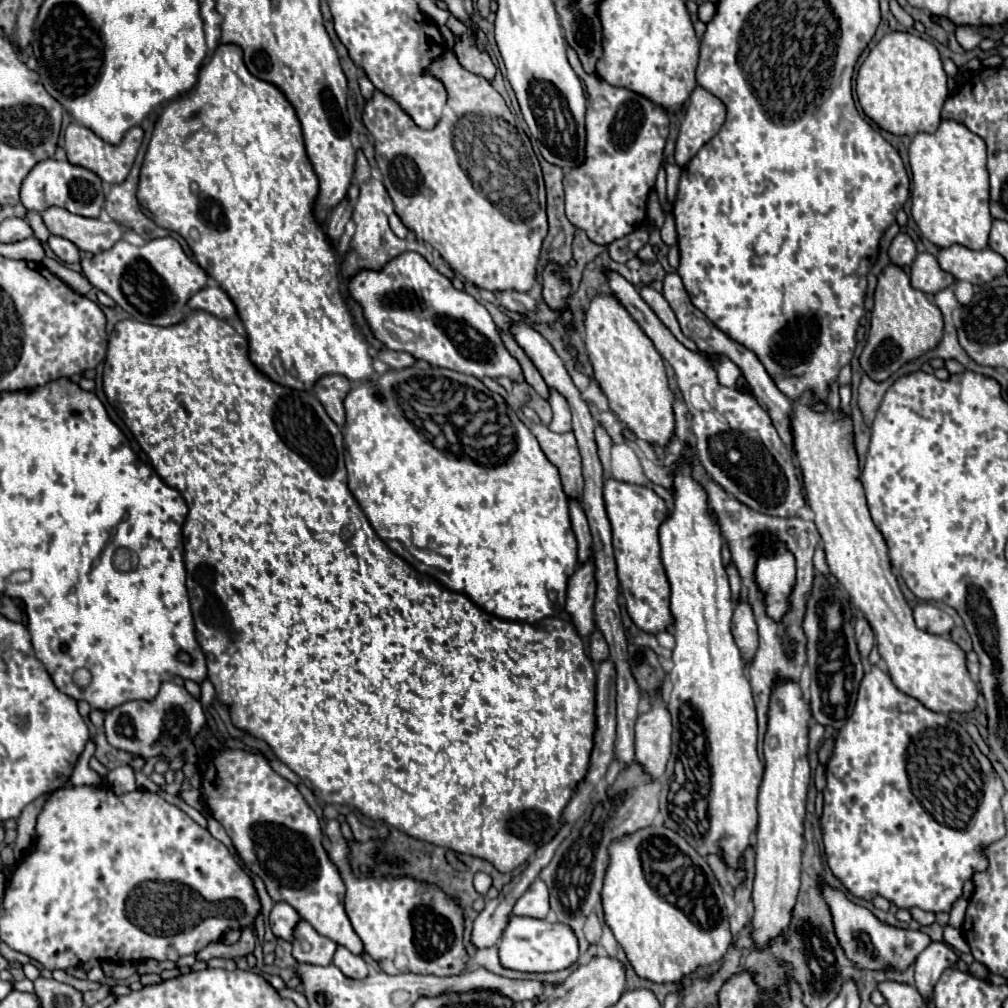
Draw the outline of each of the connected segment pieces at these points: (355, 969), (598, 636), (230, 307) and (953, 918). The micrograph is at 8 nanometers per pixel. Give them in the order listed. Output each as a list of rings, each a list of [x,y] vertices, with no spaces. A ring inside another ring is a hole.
[[[338,947],[332,963],[350,979],[364,979],[368,977],[368,963],[362,955],[350,953],[346,947]]]
[[[596,629],[592,635],[588,635],[588,649],[590,649],[590,659],[592,661],[608,659],[608,645],[606,645],[600,629]]]
[[[210,285],[210,287],[202,289],[200,293],[196,293],[188,301],[188,305],[192,309],[200,309],[200,311],[212,313],[212,315],[216,315],[220,319],[238,319],[236,305],[232,303],[228,293],[220,285]]]
[[[958,897],[958,899],[952,903],[952,909],[950,909],[950,921],[948,921],[950,927],[956,927],[956,929],[962,927],[964,913],[966,913],[966,905],[968,905],[968,901],[966,901],[964,897]]]

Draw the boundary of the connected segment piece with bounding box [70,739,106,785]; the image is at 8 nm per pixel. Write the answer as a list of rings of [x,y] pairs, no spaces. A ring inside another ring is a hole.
[[[90,739],[90,741],[86,743],[86,747],[84,747],[84,751],[82,751],[78,763],[76,763],[76,767],[74,767],[72,777],[70,777],[72,785],[106,785],[106,777],[98,775],[98,773],[92,771],[90,765],[88,765],[90,757],[94,755],[94,751],[96,751],[96,745],[94,745],[94,741]]]

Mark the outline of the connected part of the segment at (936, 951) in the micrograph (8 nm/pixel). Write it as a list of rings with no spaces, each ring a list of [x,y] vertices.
[[[930,943],[916,959],[916,989],[920,991],[920,995],[932,997],[932,989],[938,981],[938,977],[942,975],[944,969],[952,967],[958,961],[956,953],[952,947],[948,947],[946,943]]]

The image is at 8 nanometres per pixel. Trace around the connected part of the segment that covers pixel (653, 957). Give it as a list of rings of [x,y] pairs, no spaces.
[[[664,825],[640,829],[610,845],[610,867],[604,877],[602,905],[606,923],[618,945],[622,945],[636,975],[654,983],[672,981],[678,985],[686,975],[720,963],[732,943],[724,893],[710,865],[678,833]]]

